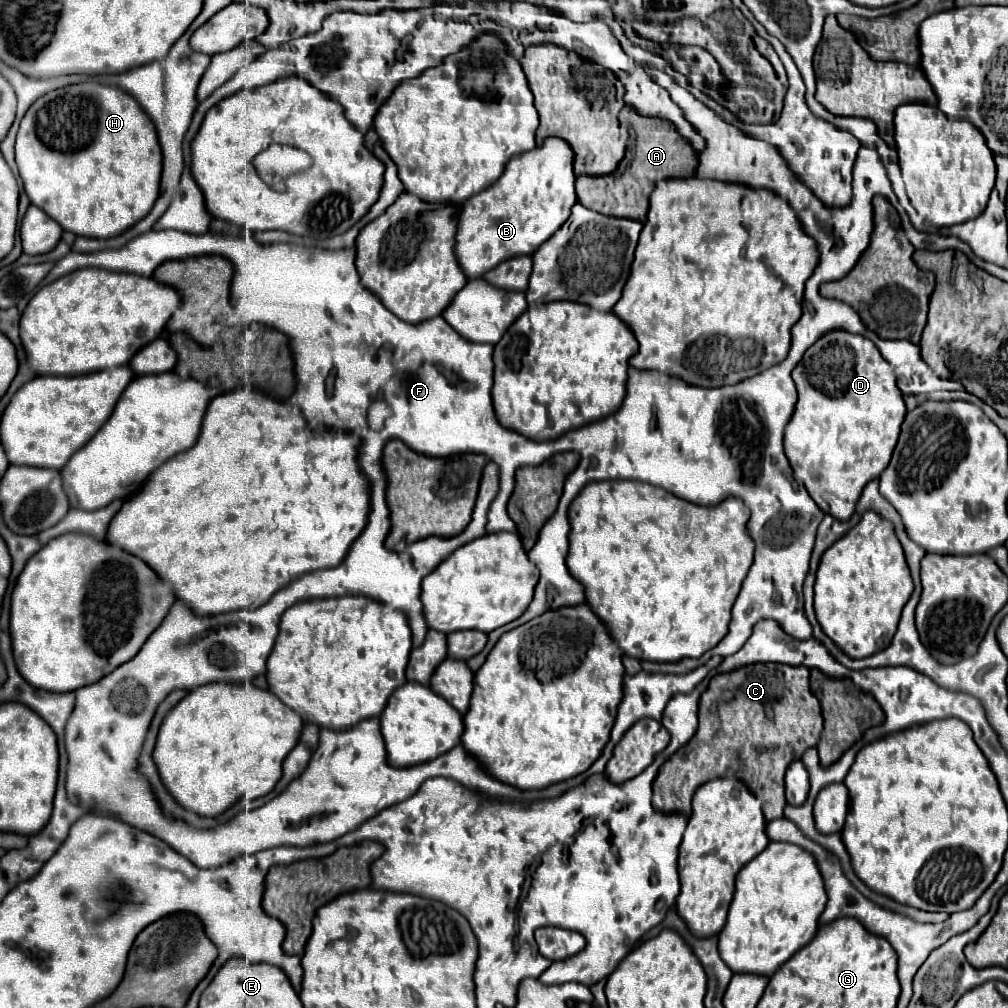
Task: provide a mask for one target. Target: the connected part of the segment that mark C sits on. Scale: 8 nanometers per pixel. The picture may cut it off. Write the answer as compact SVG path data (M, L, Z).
M756 663L742 667L732 673L716 675L708 683L708 689L700 697L698 705L698 731L696 735L680 747L658 771L652 789L652 807L660 813L680 813L684 817L690 815L690 801L698 787L712 779L728 779L734 777L752 791L752 795L760 801L762 813L766 821L774 821L782 817L786 807L784 799L784 773L790 763L798 761L808 747L814 747L820 739L822 731L822 715L818 701L810 695L810 673L806 667L790 667L780 663Z

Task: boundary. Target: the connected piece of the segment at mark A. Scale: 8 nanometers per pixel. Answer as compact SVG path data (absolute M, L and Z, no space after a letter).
M624 107L620 111L620 121L628 125L630 131L636 133L636 145L634 145L634 157L630 165L622 173L612 173L604 177L588 177L582 175L576 179L576 195L578 201L596 213L608 215L608 217L624 217L644 223L646 211L648 211L648 197L654 189L654 183L658 179L688 179L694 177L696 171L696 151L676 135L676 129L670 123L664 123L662 119L646 119L642 121L640 115L636 115L630 107Z

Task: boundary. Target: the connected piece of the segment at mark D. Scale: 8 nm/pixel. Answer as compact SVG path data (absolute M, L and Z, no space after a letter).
M830 331L820 337L794 367L792 379L798 389L798 403L784 429L784 453L794 477L806 485L814 503L826 515L832 515L838 521L848 521L866 483L876 479L890 463L906 415L902 393L874 343L862 335L850 335L844 331Z

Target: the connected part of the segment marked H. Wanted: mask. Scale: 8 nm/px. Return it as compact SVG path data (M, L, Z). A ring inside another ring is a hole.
M88 81L50 91L26 111L16 137L16 165L30 203L60 223L64 231L110 239L136 225L152 209L158 199L162 153L152 121L128 93Z

